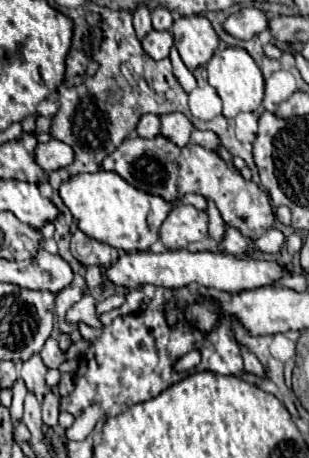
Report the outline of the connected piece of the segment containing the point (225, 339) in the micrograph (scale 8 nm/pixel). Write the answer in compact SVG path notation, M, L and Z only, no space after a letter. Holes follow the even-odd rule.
M157 287L157 293L149 303L147 311L121 315L109 327L101 329L91 329L89 325L79 323L79 331L83 339L91 341L91 347L85 353L87 365L79 365L75 373L73 393L61 399L61 409L69 411L75 417L75 423L67 429L69 441L83 441L93 431L95 423L101 419L101 409L103 413L107 413L115 405L135 405L153 399L167 387L181 381L183 373L175 373L171 365L175 359L193 349L201 353L201 363L195 367L195 371L211 371L219 375L243 373L243 359L239 353L239 345L229 333L227 323L221 321L219 327L211 333L201 333L189 327L187 323L169 327L163 317L163 305L171 299L177 301L179 305L189 305L205 297L191 293L187 287L177 289L175 293L171 293L171 289ZM93 361L97 365L93 365Z

